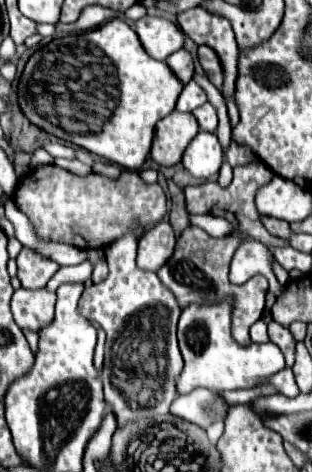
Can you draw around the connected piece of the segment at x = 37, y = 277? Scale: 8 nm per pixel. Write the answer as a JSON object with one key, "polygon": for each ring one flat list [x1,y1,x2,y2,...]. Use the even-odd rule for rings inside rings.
{"polygon":[[22,248,18,254,18,278,24,288,44,288,46,282,56,274,56,262]]}

